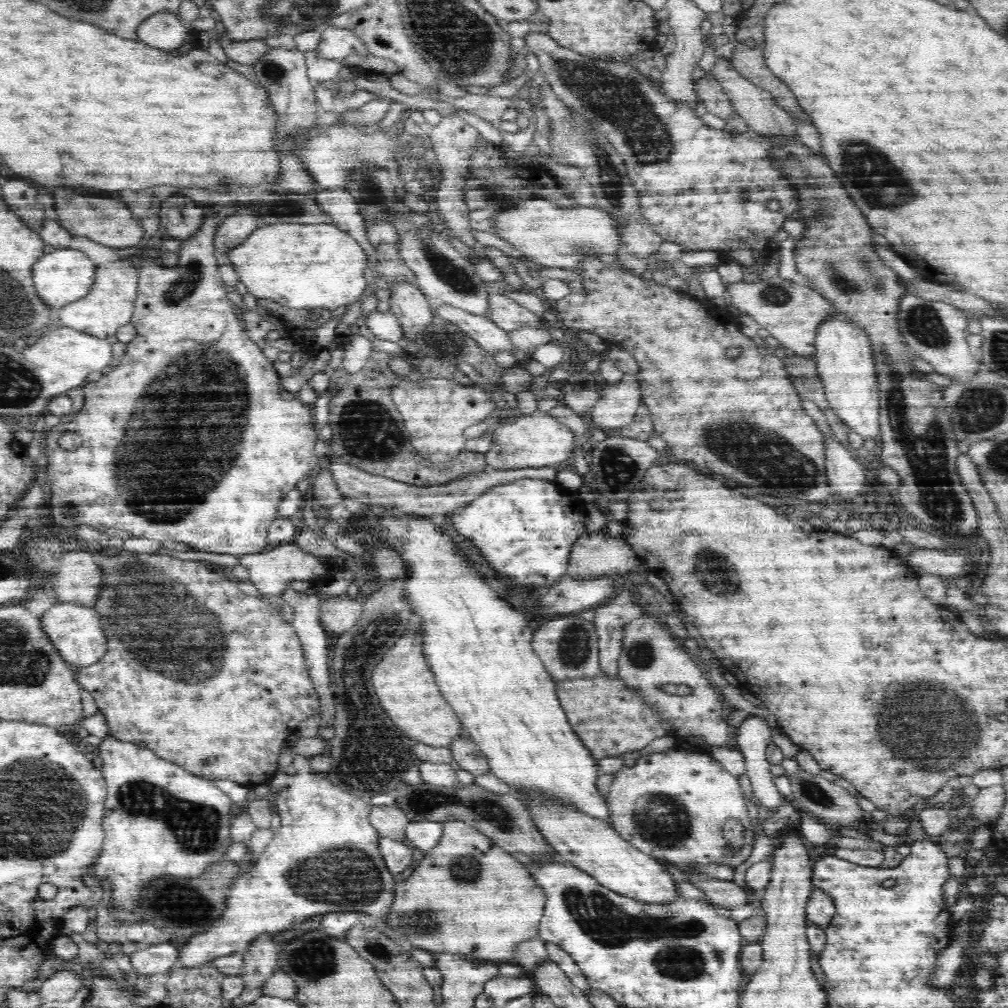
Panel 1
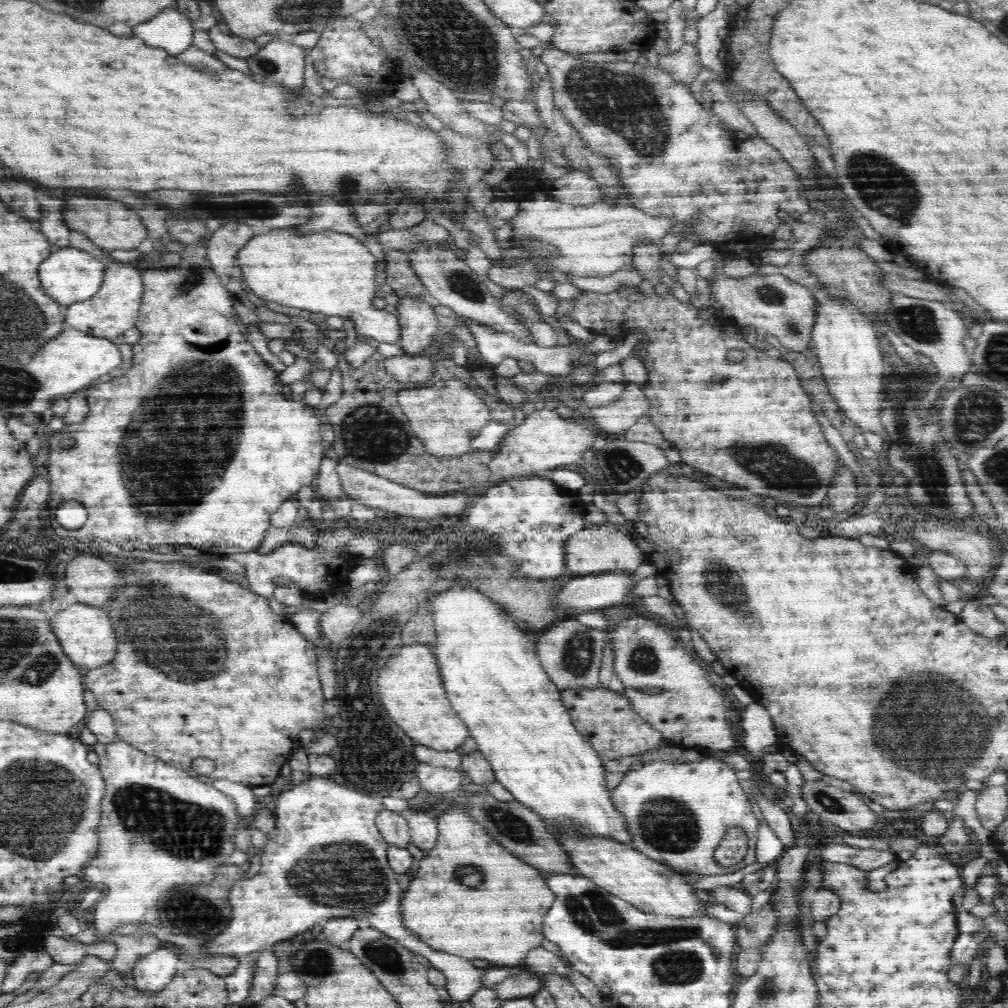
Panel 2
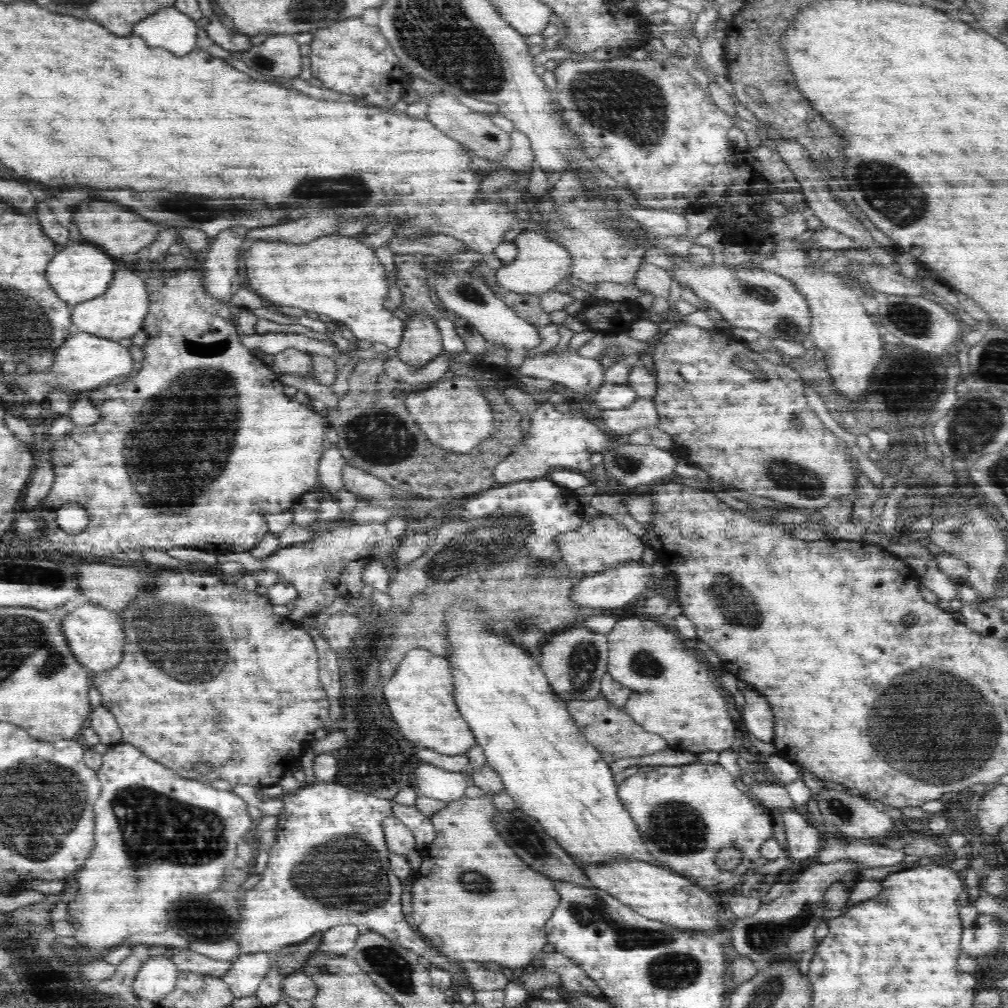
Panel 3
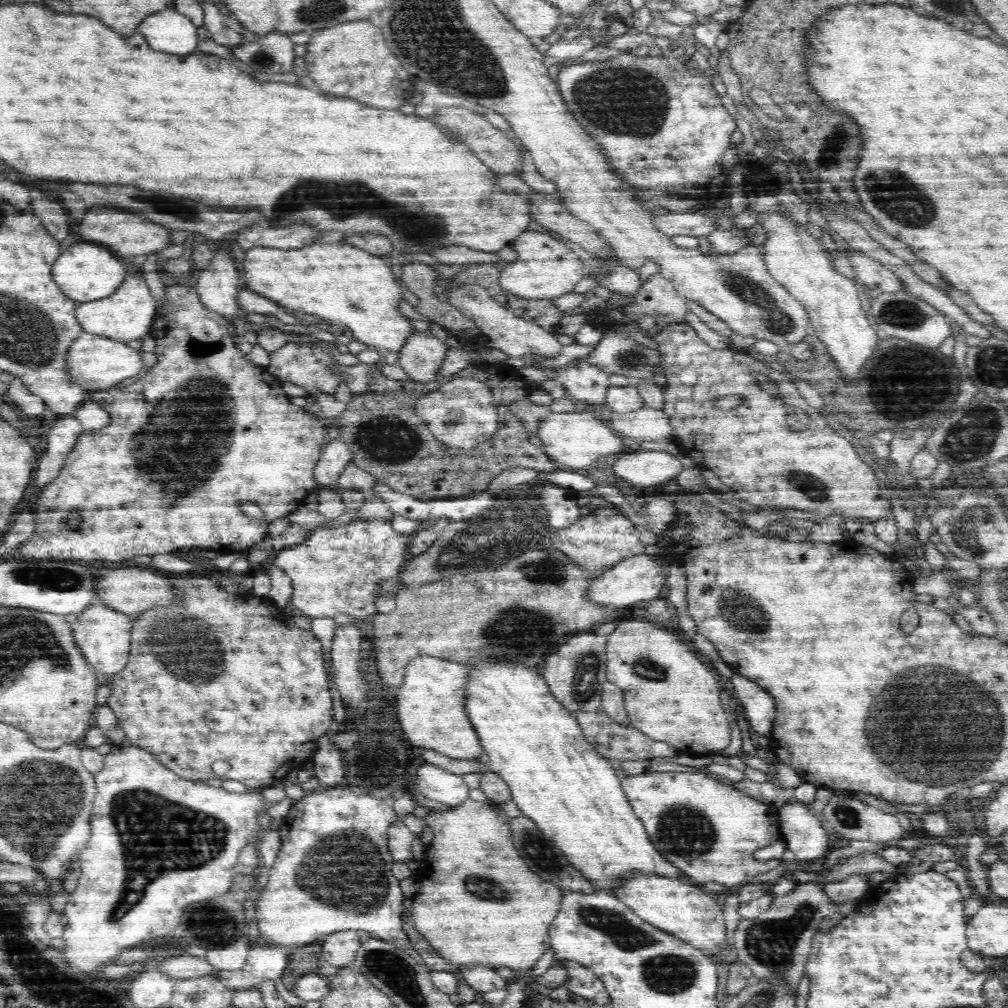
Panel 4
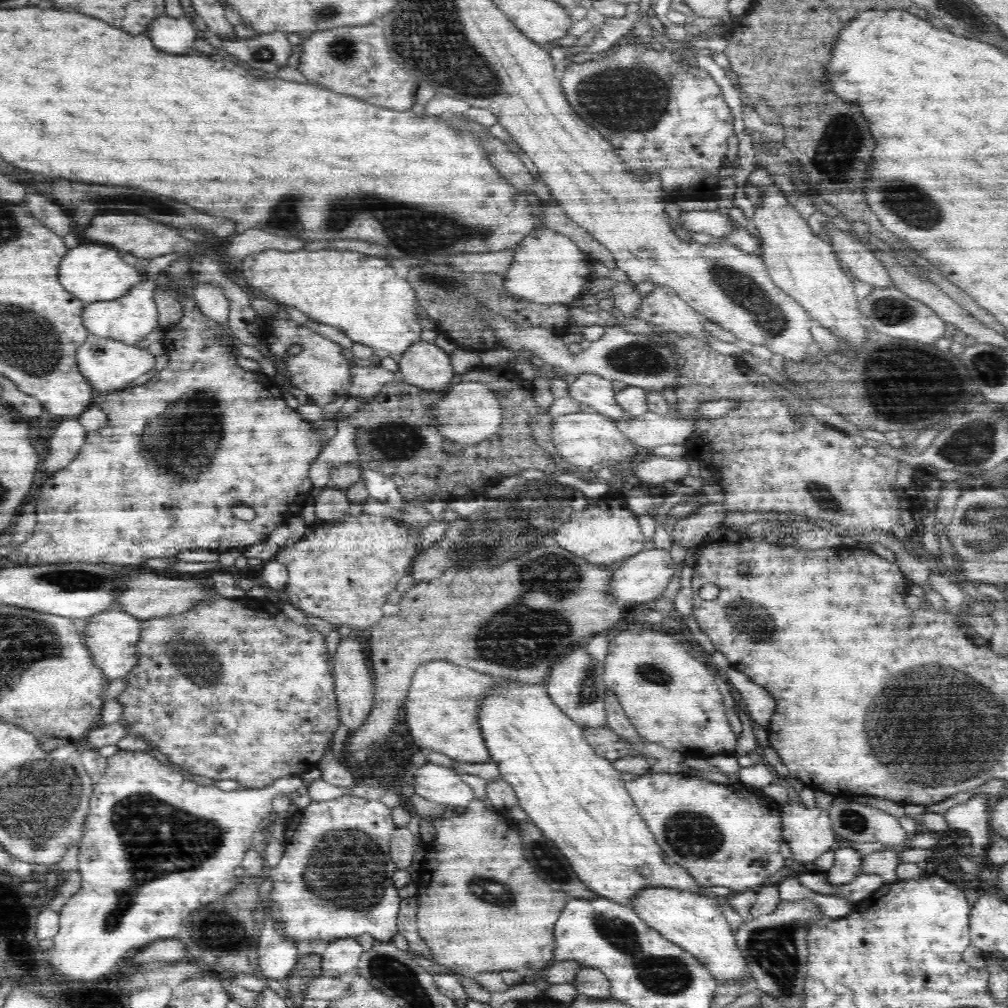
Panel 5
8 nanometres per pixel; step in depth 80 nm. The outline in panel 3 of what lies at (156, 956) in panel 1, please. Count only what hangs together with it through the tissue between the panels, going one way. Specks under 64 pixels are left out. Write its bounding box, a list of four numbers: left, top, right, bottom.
[133,953,178,1002]

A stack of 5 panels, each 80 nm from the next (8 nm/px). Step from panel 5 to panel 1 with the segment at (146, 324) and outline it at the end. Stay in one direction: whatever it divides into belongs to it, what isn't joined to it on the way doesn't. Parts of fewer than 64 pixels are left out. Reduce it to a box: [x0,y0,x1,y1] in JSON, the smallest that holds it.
[60,261,138,339]

